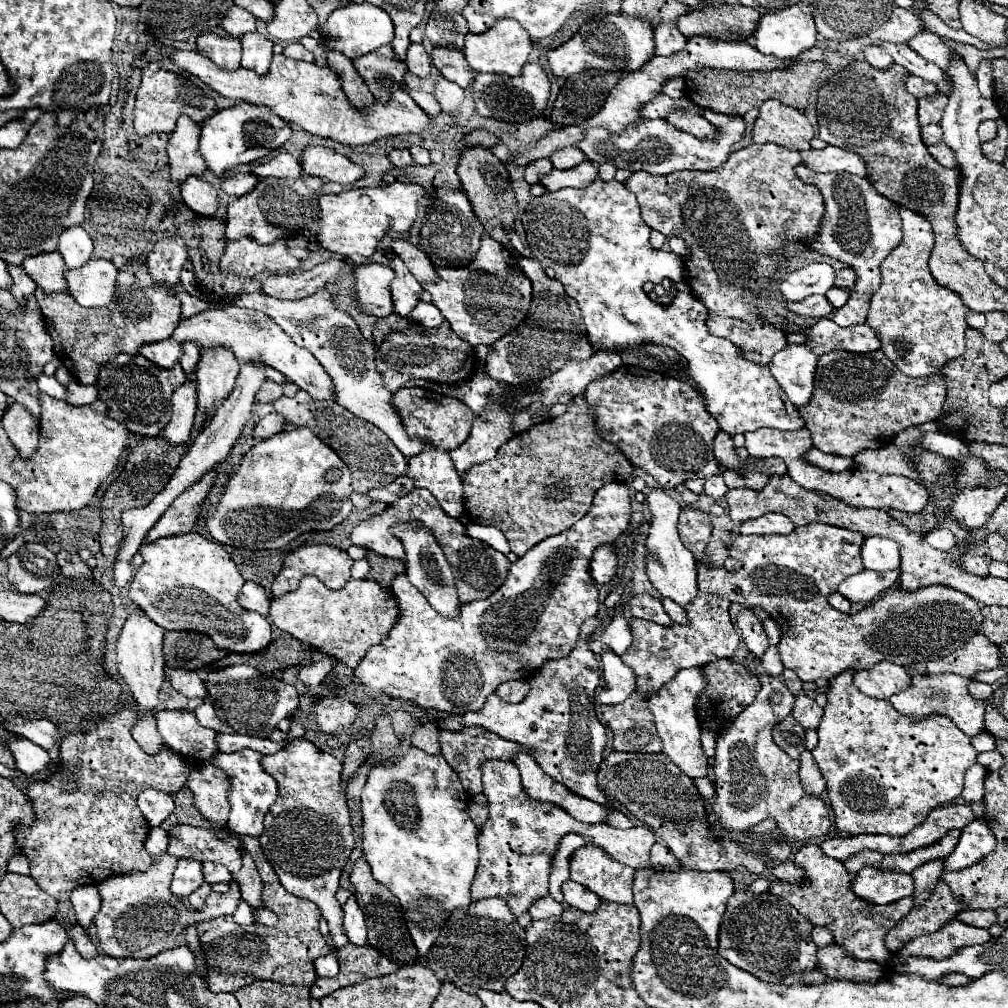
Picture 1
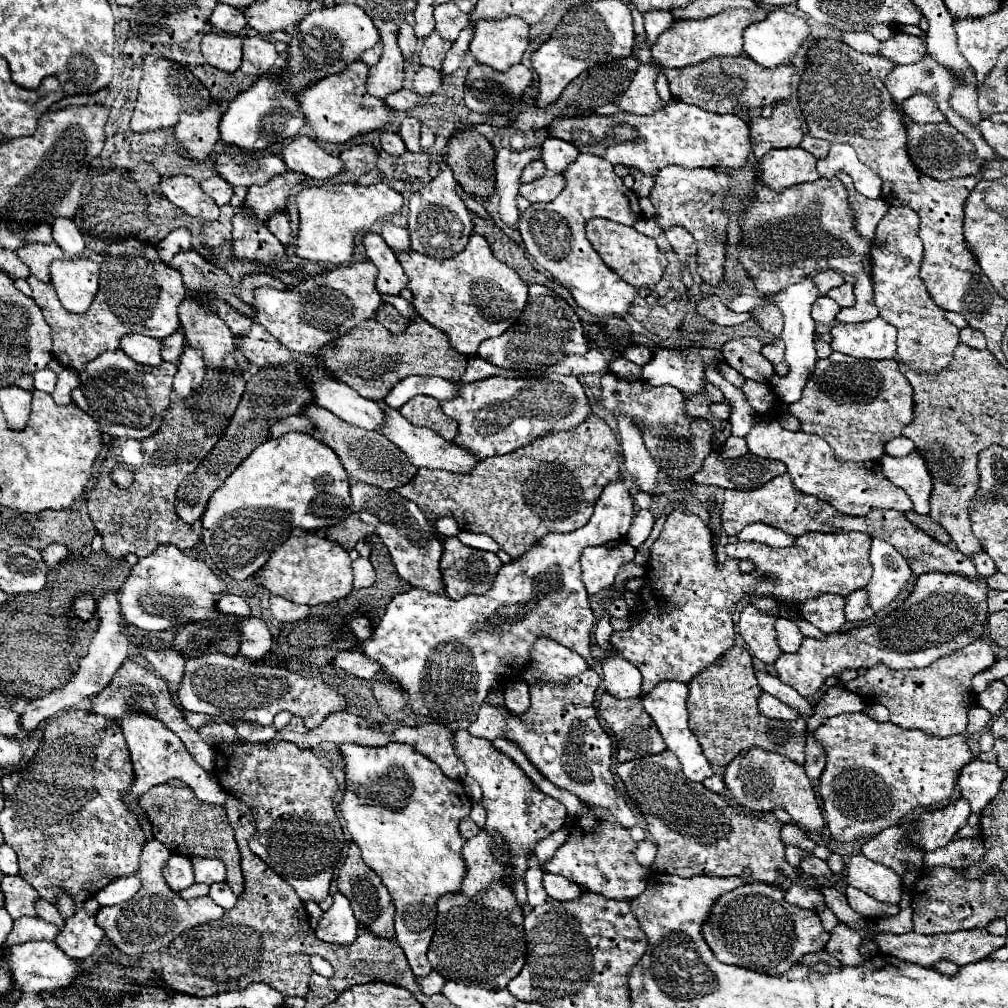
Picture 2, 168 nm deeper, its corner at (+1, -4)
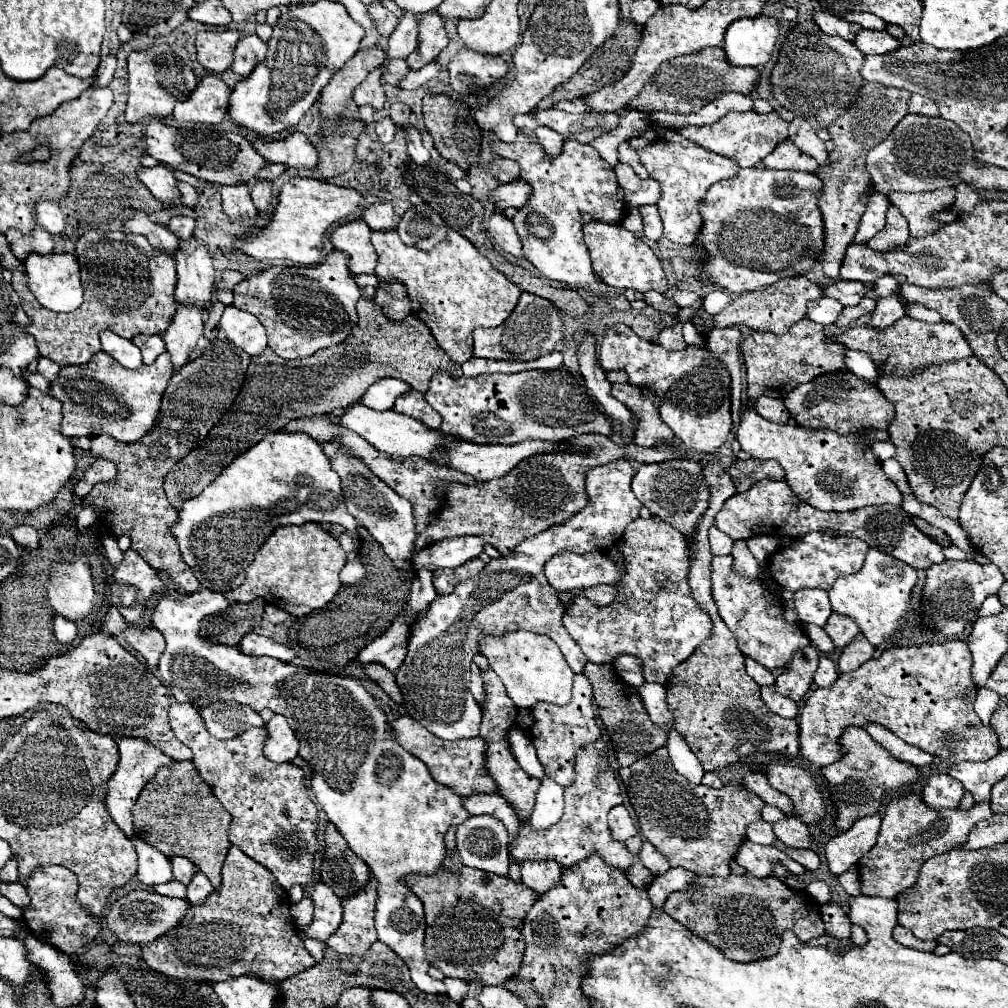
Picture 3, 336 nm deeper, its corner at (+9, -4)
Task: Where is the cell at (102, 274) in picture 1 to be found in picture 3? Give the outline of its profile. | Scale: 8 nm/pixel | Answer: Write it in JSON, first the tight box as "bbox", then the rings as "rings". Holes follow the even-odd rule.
{"bbox":[24,253,82,313],"rings":[[[30,253],[24,267],[26,267],[30,291],[46,309],[58,311],[58,313],[70,313],[82,305],[80,267],[78,267],[76,255],[72,253],[48,253],[48,255]]]}

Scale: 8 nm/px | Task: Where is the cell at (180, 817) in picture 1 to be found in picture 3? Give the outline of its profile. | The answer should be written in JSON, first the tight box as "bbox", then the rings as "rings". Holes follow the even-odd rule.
{"bbox":[132,761,230,889],"rings":[[[192,761],[174,763],[172,767],[158,769],[156,777],[142,789],[132,809],[136,837],[162,851],[166,857],[188,857],[218,889],[222,885],[222,863],[226,859],[230,841],[228,825],[230,813],[212,795],[210,787],[200,781],[200,773]]]}

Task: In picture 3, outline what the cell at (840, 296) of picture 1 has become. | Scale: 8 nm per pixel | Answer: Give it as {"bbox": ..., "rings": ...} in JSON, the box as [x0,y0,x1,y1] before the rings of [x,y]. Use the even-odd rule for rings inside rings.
{"bbox":[824,281,868,307],"rings":[[[836,281],[824,289],[824,295],[840,301],[844,307],[858,305],[860,299],[868,293],[868,287],[860,281]]]}

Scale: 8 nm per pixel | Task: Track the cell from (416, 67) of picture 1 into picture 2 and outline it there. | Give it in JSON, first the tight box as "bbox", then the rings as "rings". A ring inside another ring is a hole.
{"bbox":[398,19,418,57],"rings":[[[404,19],[398,25],[398,47],[406,57],[412,57],[418,47],[418,39],[414,37],[414,29]]]}

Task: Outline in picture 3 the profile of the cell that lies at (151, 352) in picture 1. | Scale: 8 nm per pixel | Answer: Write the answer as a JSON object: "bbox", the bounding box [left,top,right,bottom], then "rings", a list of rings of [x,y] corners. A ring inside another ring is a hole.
{"bbox":[100,331,142,369],"rings":[[[104,331],[100,333],[100,341],[102,341],[102,351],[116,357],[120,365],[128,369],[138,369],[142,365],[142,353],[130,339],[122,339],[112,331]]]}

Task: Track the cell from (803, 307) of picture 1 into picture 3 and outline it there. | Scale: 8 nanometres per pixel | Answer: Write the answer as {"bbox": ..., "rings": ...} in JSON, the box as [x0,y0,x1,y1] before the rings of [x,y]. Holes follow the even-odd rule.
{"bbox":[806,297,844,325],"rings":[[[820,297],[820,299],[814,299],[808,303],[808,313],[806,317],[814,323],[820,323],[820,325],[830,325],[836,321],[836,317],[840,315],[844,307],[836,301],[836,299],[830,299],[830,297]]]}

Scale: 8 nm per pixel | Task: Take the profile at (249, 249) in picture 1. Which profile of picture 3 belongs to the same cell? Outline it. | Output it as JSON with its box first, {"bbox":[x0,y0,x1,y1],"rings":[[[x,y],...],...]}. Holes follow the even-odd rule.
{"bbox":[220,185,258,221],"rings":[[[230,185],[230,187],[220,187],[222,193],[222,207],[228,219],[232,221],[256,221],[258,211],[252,203],[250,189],[248,185]]]}

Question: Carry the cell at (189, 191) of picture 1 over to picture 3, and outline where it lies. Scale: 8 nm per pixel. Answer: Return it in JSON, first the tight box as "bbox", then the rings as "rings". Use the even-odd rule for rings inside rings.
{"bbox":[138,165,180,207],"rings":[[[160,165],[160,167],[144,167],[138,171],[138,177],[140,181],[150,189],[150,193],[164,205],[170,205],[170,207],[180,207],[180,189],[176,185],[176,179],[174,175],[170,173],[168,167]]]}

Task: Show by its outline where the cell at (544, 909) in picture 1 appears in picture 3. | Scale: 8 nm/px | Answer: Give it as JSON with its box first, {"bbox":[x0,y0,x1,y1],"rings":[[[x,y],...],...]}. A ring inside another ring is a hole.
{"bbox":[462,793,520,843],"rings":[[[470,793],[470,795],[462,795],[462,803],[468,809],[470,815],[492,815],[496,819],[500,819],[504,823],[504,827],[508,829],[508,837],[510,843],[516,841],[518,829],[520,829],[520,821],[514,815],[514,811],[510,809],[510,805],[506,805],[504,797],[498,793]]]}

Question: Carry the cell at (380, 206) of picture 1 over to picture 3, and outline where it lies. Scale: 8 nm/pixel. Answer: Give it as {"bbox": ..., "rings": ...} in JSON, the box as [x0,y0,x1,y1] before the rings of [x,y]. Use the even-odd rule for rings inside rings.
{"bbox":[236,179,364,265],"rings":[[[290,179],[282,185],[278,207],[266,229],[252,231],[248,239],[236,241],[236,247],[258,259],[288,259],[296,265],[318,265],[322,259],[322,241],[326,231],[342,219],[348,219],[364,201],[364,195],[350,187],[338,187],[320,179]]]}

